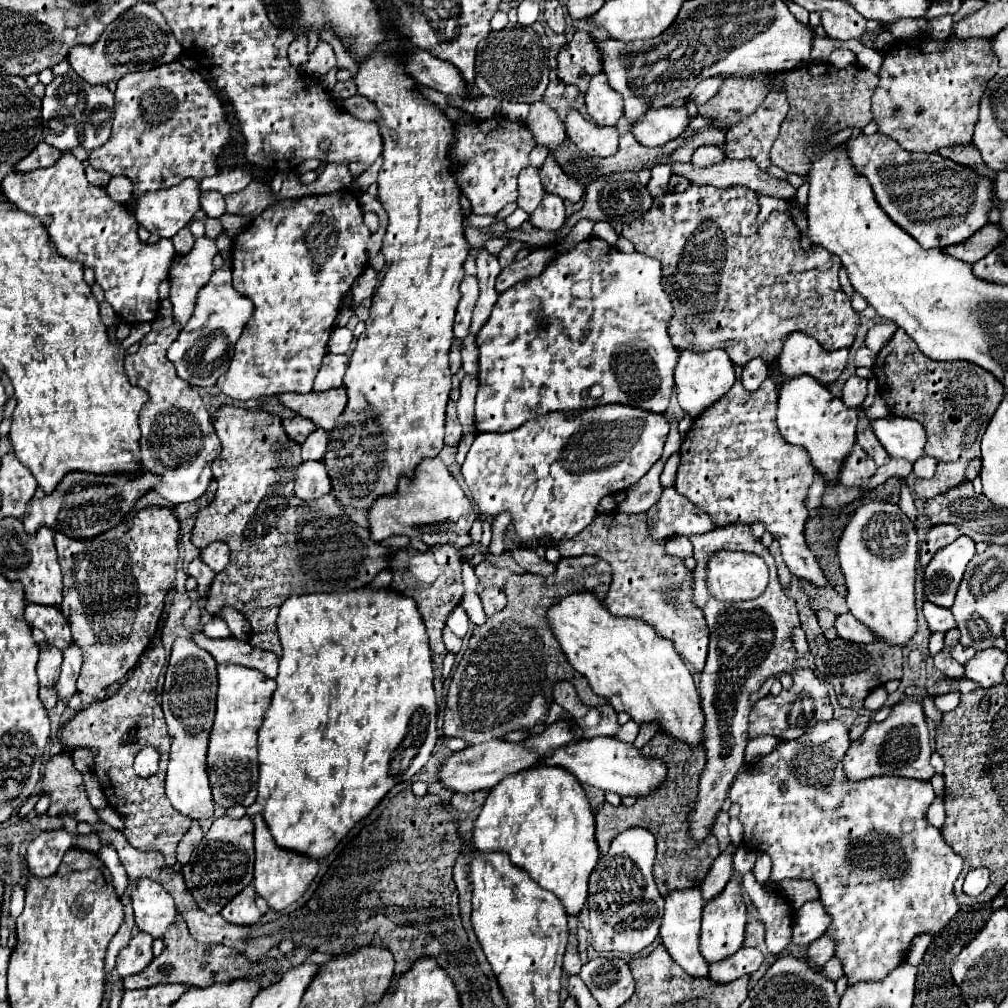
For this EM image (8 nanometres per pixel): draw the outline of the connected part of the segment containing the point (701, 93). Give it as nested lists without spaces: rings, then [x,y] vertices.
[[[710,77],[710,79],[702,79],[696,89],[692,91],[692,97],[696,103],[706,103],[710,97],[714,97],[714,93],[718,93],[722,81],[726,77]]]

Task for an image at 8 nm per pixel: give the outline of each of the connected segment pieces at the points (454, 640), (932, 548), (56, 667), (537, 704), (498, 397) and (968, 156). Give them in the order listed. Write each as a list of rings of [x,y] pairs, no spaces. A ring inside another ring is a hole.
[[[444,627],[444,643],[446,643],[446,649],[454,651],[454,653],[458,653],[462,647],[462,639],[458,639],[448,627]]]
[[[938,525],[938,527],[932,527],[930,533],[926,535],[924,543],[920,545],[920,561],[922,561],[922,567],[926,565],[926,561],[930,561],[930,557],[938,549],[942,549],[944,545],[950,545],[958,535],[960,535],[960,529],[954,527],[954,525]]]
[[[46,645],[40,651],[40,661],[38,661],[38,679],[40,679],[40,687],[48,687],[52,689],[58,681],[58,673],[60,673],[60,665],[62,665],[62,653],[56,647]]]
[[[592,555],[560,559],[556,571],[548,577],[534,573],[516,575],[482,561],[476,565],[476,577],[482,587],[502,587],[508,603],[502,611],[490,615],[484,625],[474,627],[472,631],[468,649],[456,665],[446,695],[444,737],[464,737],[468,745],[476,745],[498,739],[508,731],[530,731],[540,721],[540,713],[548,711],[548,705],[552,703],[552,687],[562,679],[568,679],[576,687],[584,705],[608,705],[606,699],[598,697],[586,685],[582,675],[570,667],[544,617],[552,603],[580,589],[594,591],[598,599],[604,599],[612,581],[612,571],[606,561]]]
[[[588,237],[584,241],[580,241],[576,247],[572,247],[570,251],[558,253],[538,277],[530,277],[530,279],[522,279],[518,281],[514,287],[506,289],[504,293],[500,293],[490,319],[486,321],[486,325],[480,329],[480,333],[476,335],[476,345],[478,345],[478,353],[480,353],[480,365],[478,365],[478,395],[476,395],[476,405],[474,405],[474,425],[478,433],[506,433],[512,431],[516,427],[520,427],[522,423],[536,419],[544,413],[550,411],[570,411],[570,409],[586,409],[586,407],[594,407],[594,405],[606,405],[606,403],[626,403],[626,405],[636,405],[642,407],[646,411],[654,411],[654,413],[664,413],[668,409],[670,403],[670,393],[672,393],[672,371],[676,367],[678,361],[678,351],[674,349],[674,345],[670,343],[670,335],[668,335],[668,325],[670,319],[674,317],[674,307],[672,301],[668,297],[668,293],[662,289],[662,265],[652,259],[646,257],[644,253],[622,253],[616,247],[608,245],[604,239],[598,237]],[[586,281],[592,283],[592,297],[590,299],[582,299],[580,297],[580,289],[574,289],[577,285],[586,285]],[[600,385],[602,387],[602,395],[600,397],[592,397],[590,393],[586,393],[590,387]]]
[[[972,143],[970,145],[952,145],[952,147],[946,147],[946,149],[938,149],[938,153],[942,157],[952,159],[952,161],[958,161],[960,165],[968,165],[968,167],[976,169],[980,175],[986,175],[990,179],[996,177],[996,173],[984,165],[978,149]]]

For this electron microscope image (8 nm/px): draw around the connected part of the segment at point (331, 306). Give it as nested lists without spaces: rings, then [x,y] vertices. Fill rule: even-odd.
[[[348,189],[336,193],[312,195],[276,201],[260,217],[256,217],[236,239],[232,247],[234,289],[254,303],[254,315],[246,323],[228,371],[216,383],[222,393],[232,399],[256,399],[276,393],[310,393],[314,375],[326,355],[326,343],[334,327],[334,319],[342,307],[342,297],[352,283],[368,267],[366,243],[370,229],[364,225],[364,211],[358,197]]]

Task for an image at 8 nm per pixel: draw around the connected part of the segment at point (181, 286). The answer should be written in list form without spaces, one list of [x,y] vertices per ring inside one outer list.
[[[202,237],[196,239],[194,247],[186,255],[176,255],[168,281],[170,281],[170,301],[174,307],[174,325],[184,329],[186,321],[192,317],[194,303],[196,303],[196,293],[200,291],[202,285],[210,279],[214,265],[212,259],[218,253],[214,239]]]

